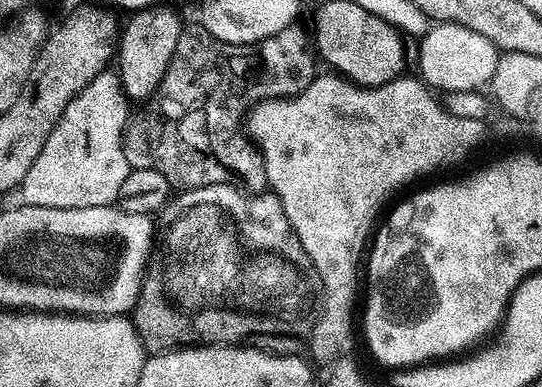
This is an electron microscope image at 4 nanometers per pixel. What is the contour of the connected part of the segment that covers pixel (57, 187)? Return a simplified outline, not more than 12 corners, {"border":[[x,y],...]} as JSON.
{"border":[[105,70],[65,106],[22,203],[118,201],[129,101]]}

